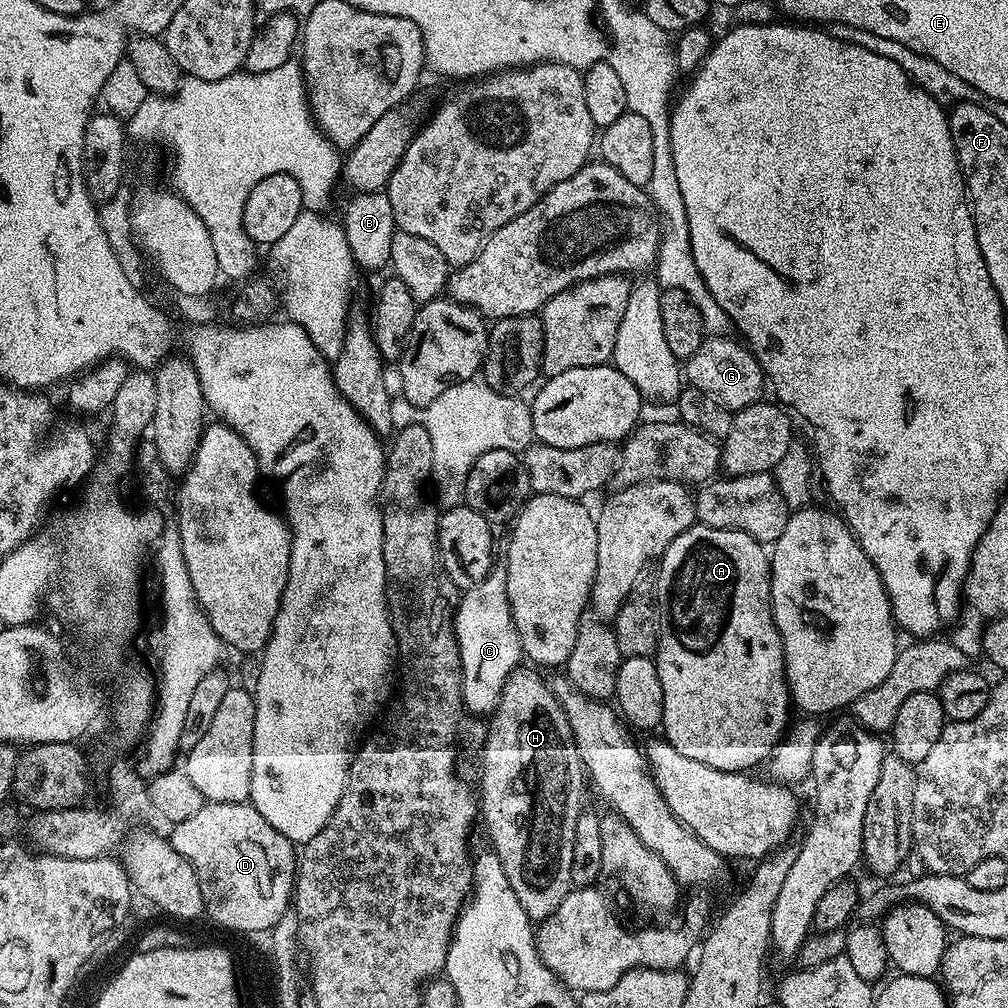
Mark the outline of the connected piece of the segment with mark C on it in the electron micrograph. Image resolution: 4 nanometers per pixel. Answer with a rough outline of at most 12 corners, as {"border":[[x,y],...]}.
{"border":[[504,564],[456,606],[460,693],[491,714],[522,664]]}

